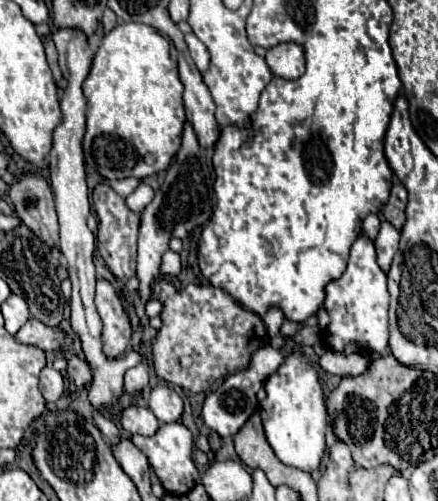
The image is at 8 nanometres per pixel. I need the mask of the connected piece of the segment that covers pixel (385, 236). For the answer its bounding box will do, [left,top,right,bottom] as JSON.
[376,222,400,272]

